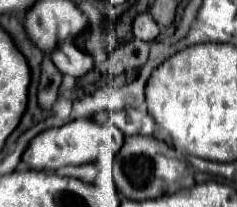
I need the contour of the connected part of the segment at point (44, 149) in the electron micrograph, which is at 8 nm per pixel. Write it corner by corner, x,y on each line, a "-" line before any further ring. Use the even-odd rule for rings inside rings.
75,119
63,127
57,129
47,129
39,133
31,145
27,147
23,161
31,169
41,169
41,171
57,171
65,165
85,165
85,163
95,163
101,153
119,153
123,147
125,135
115,127
115,125
99,125
93,119

